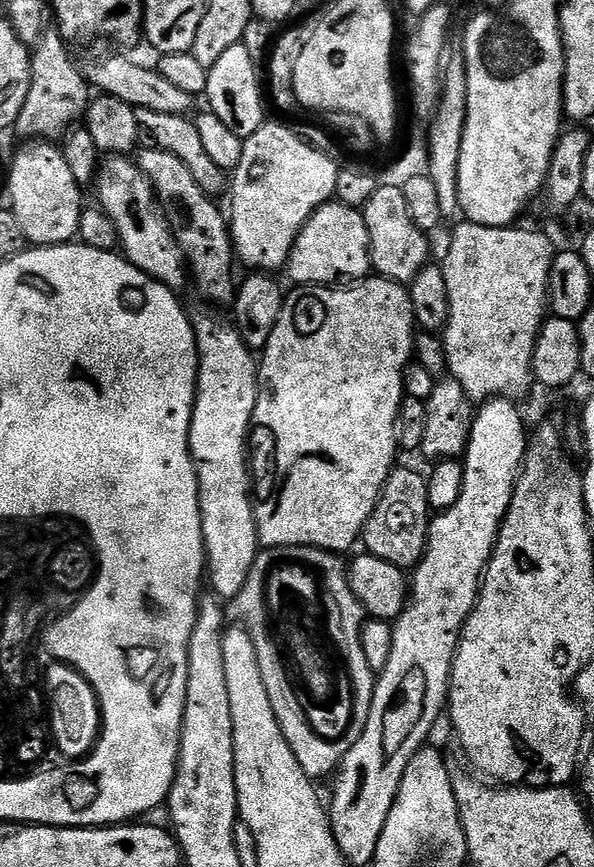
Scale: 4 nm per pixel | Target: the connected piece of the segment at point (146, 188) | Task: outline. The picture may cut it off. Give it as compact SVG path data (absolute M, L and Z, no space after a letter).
M124 154L105 155L94 169L95 188L95 203L115 228L119 247L124 247L124 259L158 283L180 290L184 280L186 284L186 257L168 229L168 220L164 217L164 210L148 175L136 165L135 159Z

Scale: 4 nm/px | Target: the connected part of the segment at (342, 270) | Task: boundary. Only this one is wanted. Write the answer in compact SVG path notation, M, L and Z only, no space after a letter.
M339 202L323 204L298 234L294 246L290 250L290 258L286 265L286 273L296 286L336 286L341 282L359 282L373 271L370 236L366 230L366 222L361 209L351 208Z

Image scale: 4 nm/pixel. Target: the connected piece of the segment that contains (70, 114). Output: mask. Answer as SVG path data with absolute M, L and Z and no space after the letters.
M54 28L43 29L31 51L31 84L25 105L14 125L14 132L22 140L61 139L78 121L83 119L92 98L90 86L81 69L66 52L67 43Z

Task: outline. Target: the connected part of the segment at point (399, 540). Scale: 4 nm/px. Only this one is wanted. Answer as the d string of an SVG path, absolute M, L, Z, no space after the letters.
M393 467L388 475L380 494L380 501L376 504L375 510L370 514L362 533L362 544L365 544L367 555L377 556L394 566L405 570L415 569L416 563L424 554L424 547L428 541L428 522L430 519L430 509L428 506L428 482L422 475L419 476L412 468Z

